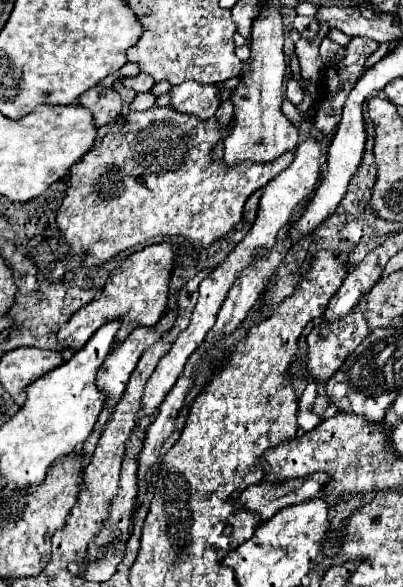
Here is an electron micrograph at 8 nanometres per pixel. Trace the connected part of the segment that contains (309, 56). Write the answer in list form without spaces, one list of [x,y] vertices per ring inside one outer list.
[[[321,23],[321,29],[316,35],[316,41],[310,43],[308,39],[298,39],[294,43],[294,55],[298,57],[298,63],[300,63],[300,73],[304,77],[304,81],[312,81],[312,85],[316,85],[322,77],[322,71],[324,71],[324,63],[320,61],[319,46],[322,41],[328,35],[330,27],[326,23]]]

